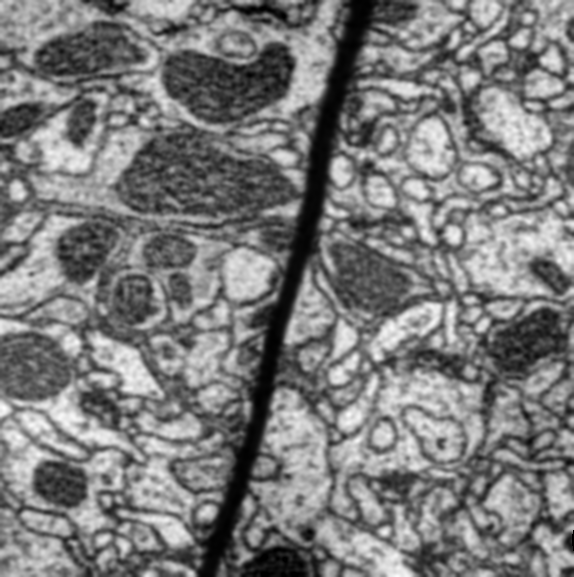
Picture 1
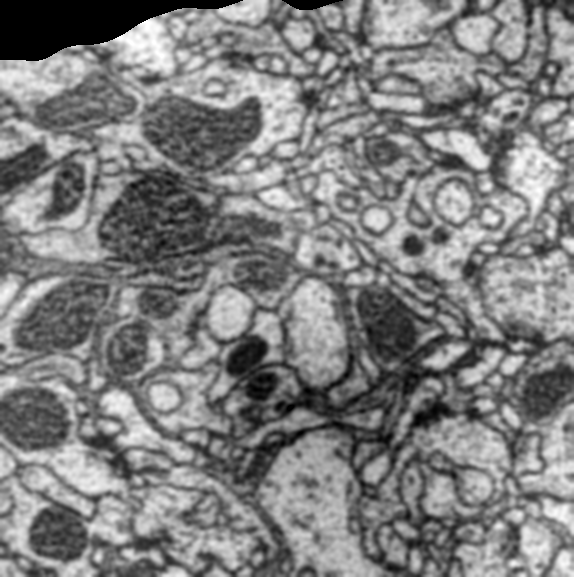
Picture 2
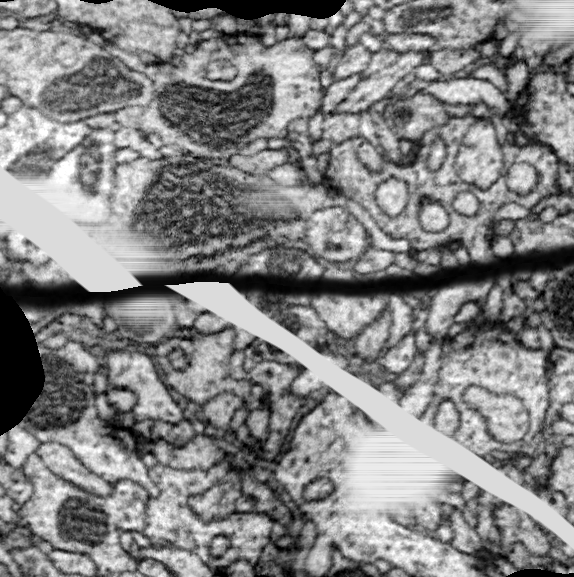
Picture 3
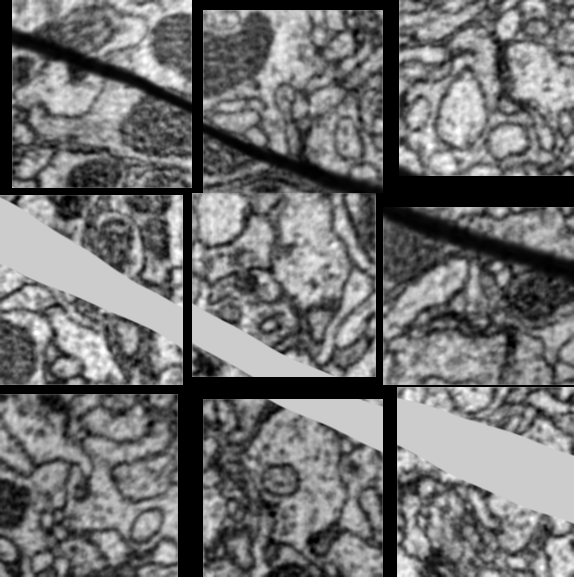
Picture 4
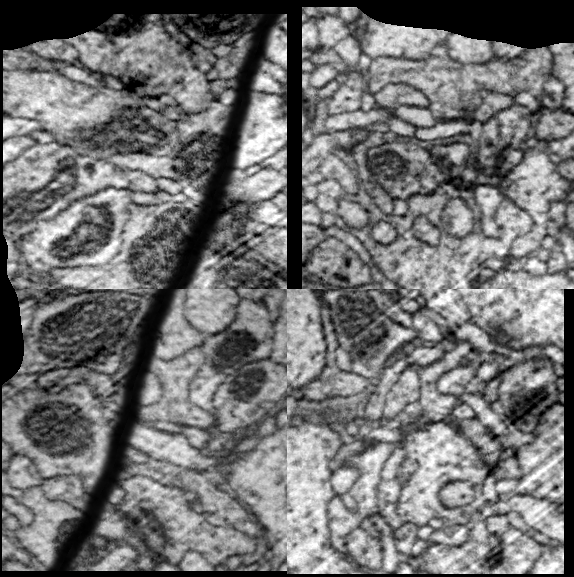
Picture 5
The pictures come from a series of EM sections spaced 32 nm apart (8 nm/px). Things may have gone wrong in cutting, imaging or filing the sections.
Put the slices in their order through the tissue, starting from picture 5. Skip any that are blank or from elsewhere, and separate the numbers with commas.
5, 2, 3, 1, 4

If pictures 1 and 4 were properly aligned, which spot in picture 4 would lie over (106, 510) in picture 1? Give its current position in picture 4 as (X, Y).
(45, 531)

